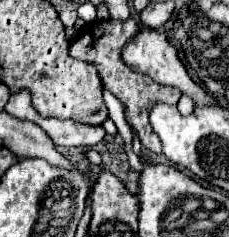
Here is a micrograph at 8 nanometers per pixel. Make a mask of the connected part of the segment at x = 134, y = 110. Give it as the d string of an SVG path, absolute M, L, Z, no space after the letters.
M128 18L126 22L120 22L120 20L106 20L106 22L92 22L88 24L84 30L78 32L78 36L72 40L70 44L70 54L80 58L80 60L86 60L90 64L94 64L98 68L98 74L102 78L102 84L120 100L126 104L128 108L128 114L126 114L126 120L132 128L138 130L140 134L140 142L144 148L160 154L162 152L162 146L156 144L160 142L158 136L154 134L154 130L150 128L150 108L154 104L170 104L170 106L176 106L182 92L178 92L178 88L172 88L172 86L162 86L154 80L150 80L146 74L140 74L140 72L134 72L130 70L130 66L122 60L122 48L134 40L134 36L138 34L140 26L134 18Z

